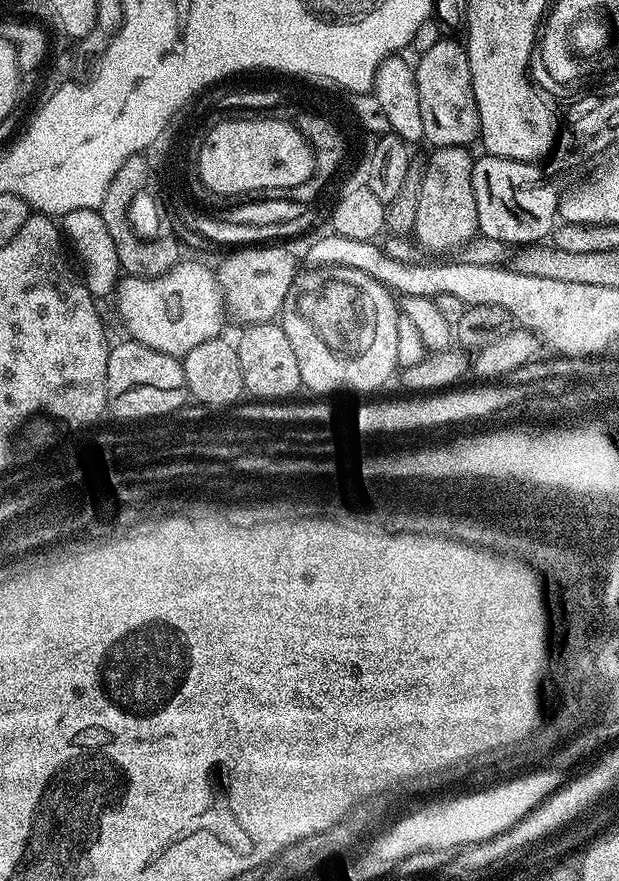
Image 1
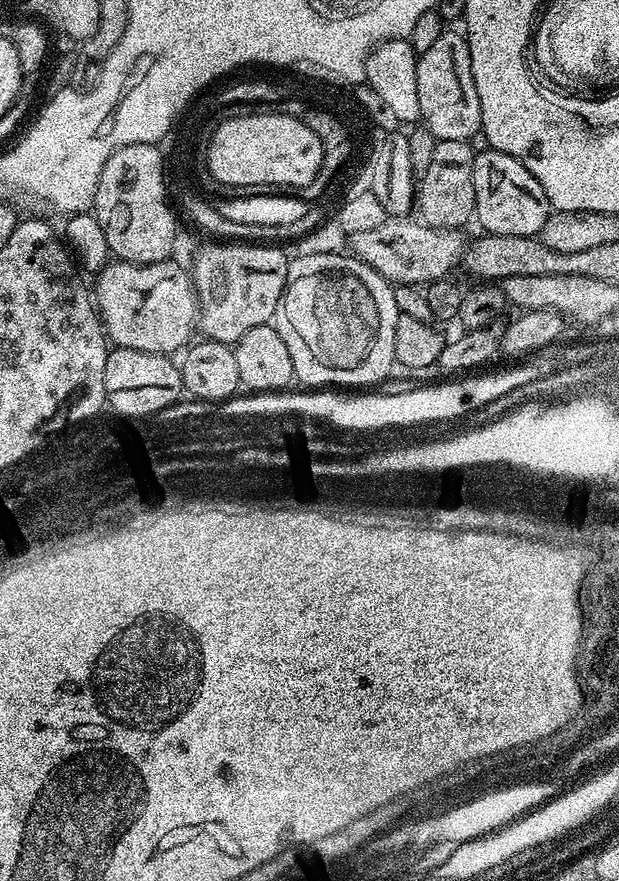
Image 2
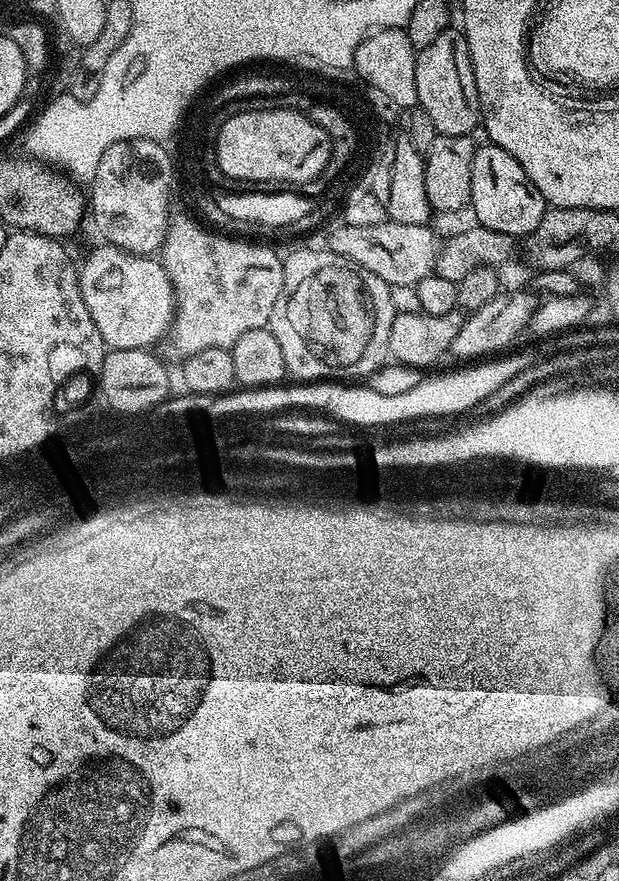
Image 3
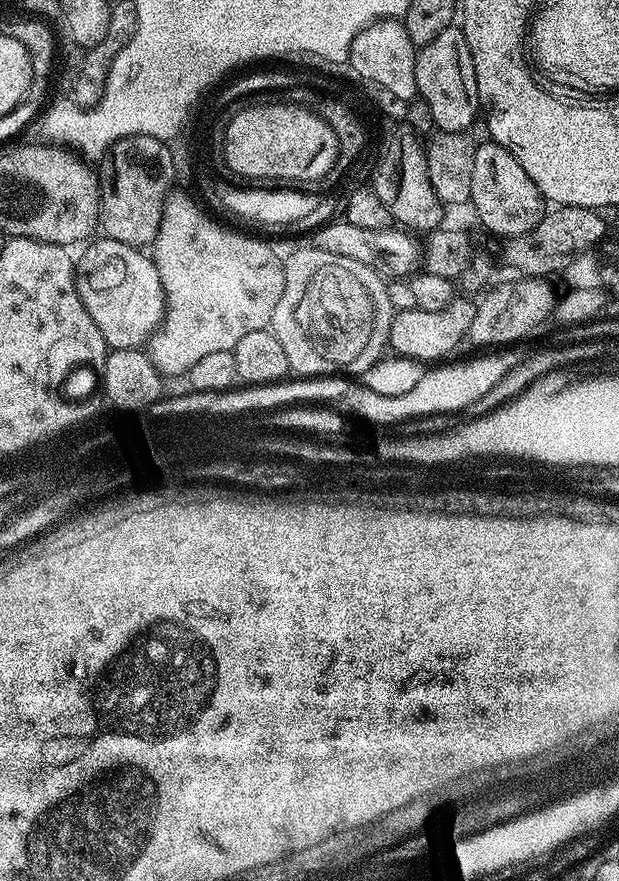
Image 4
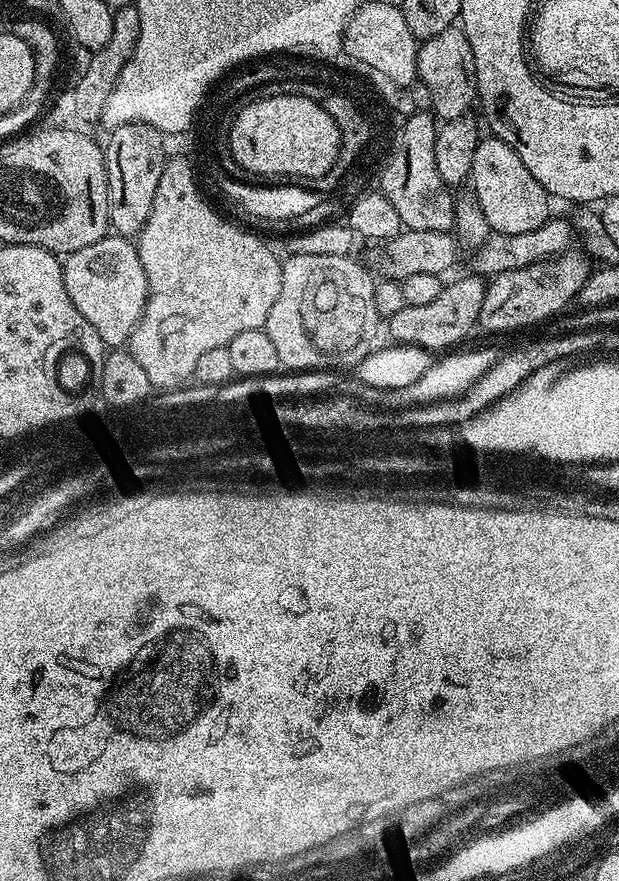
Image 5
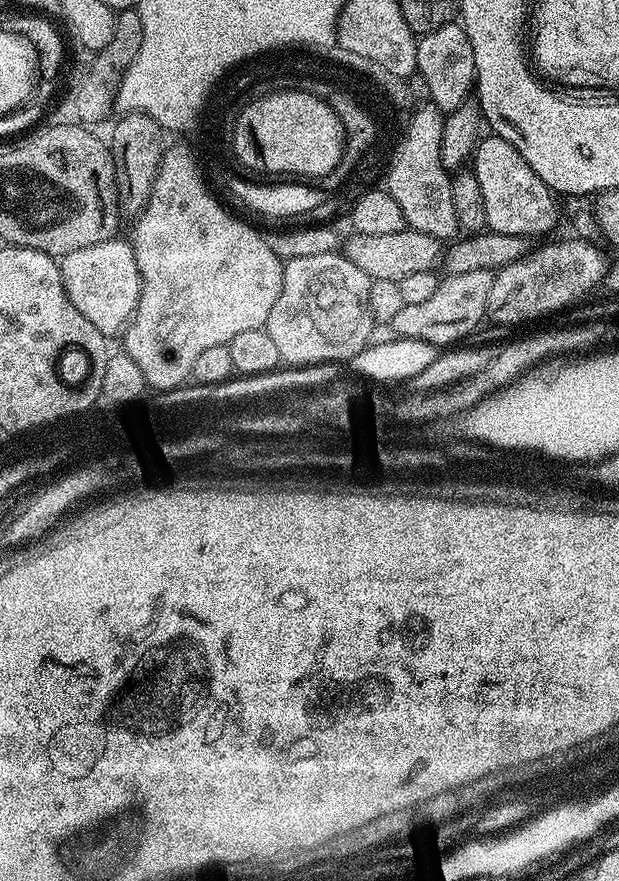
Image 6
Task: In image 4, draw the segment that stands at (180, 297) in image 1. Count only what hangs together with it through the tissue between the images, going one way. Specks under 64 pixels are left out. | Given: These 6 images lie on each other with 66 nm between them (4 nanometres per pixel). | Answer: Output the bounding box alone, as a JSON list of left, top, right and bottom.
[74,239,163,349]

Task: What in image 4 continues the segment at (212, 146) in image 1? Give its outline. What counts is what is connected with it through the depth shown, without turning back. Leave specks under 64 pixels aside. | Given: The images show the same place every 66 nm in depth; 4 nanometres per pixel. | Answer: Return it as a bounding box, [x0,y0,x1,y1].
[224,104,338,182]

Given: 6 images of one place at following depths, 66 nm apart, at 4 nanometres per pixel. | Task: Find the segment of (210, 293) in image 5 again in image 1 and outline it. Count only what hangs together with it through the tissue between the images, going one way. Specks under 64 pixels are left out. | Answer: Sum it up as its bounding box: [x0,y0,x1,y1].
[214,246,298,326]

